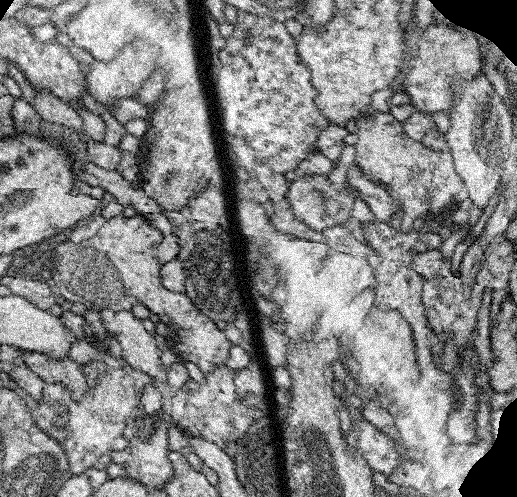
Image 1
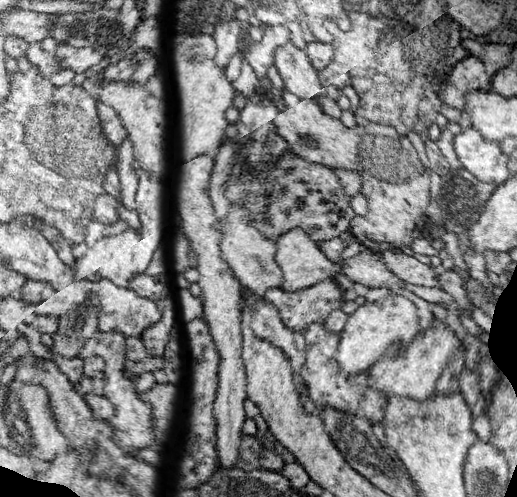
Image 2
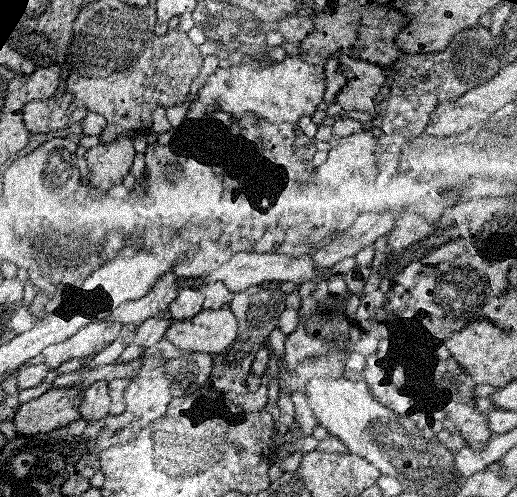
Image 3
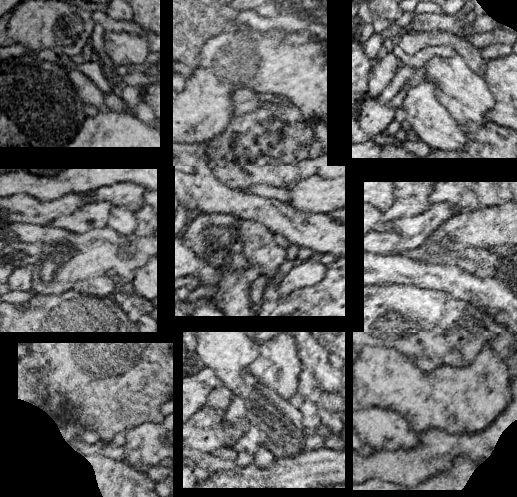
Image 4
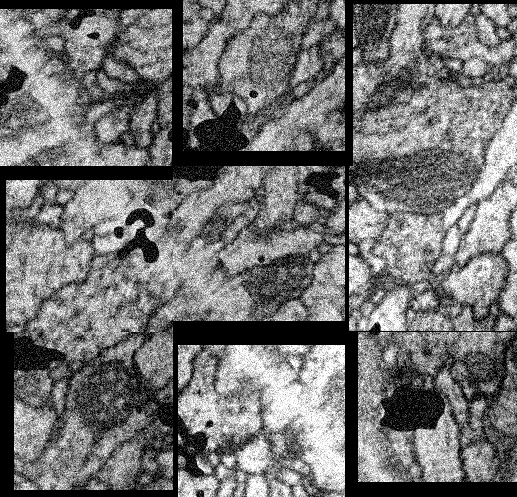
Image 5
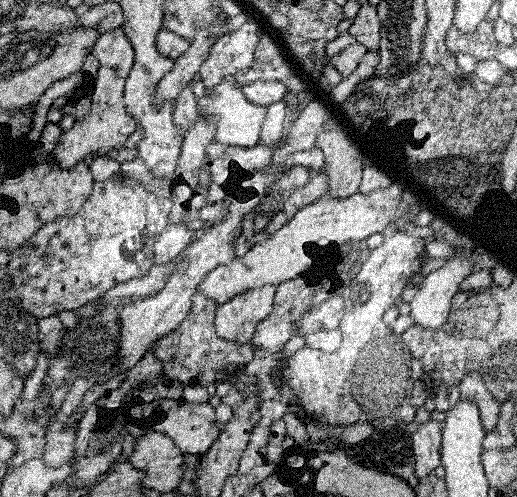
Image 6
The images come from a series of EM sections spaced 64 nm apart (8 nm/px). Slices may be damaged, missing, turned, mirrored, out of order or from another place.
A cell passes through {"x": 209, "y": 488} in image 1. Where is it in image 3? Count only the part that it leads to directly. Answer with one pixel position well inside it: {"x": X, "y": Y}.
{"x": 49, "y": 170}

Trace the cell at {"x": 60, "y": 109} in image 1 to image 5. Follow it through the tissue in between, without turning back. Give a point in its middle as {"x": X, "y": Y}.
{"x": 257, "y": 487}

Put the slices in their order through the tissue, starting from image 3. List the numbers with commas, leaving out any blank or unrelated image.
3, 4, 2, 6, 5, 1

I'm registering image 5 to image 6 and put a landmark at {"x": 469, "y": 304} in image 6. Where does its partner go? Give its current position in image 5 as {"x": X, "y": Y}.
{"x": 425, "y": 325}

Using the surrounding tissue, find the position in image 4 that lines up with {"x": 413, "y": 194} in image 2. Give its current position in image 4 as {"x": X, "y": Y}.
{"x": 283, "y": 41}

